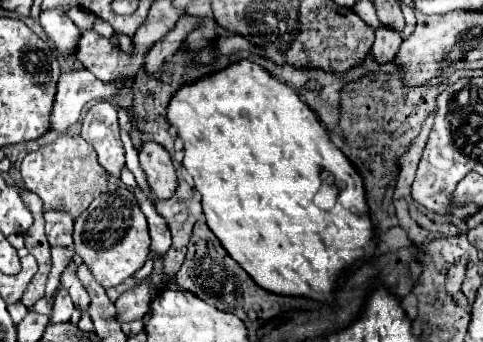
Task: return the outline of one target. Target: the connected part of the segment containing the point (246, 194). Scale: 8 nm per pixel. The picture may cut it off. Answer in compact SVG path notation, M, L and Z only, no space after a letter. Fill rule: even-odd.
M238 60L224 70L180 86L178 96L174 94L168 104L166 120L184 142L182 164L194 178L196 190L202 194L202 210L208 228L258 286L278 294L310 296L320 302L330 302L330 292L338 274L354 264L354 260L374 252L374 228L368 220L360 174L352 168L342 150L330 142L324 126L298 98L298 92L256 62ZM322 168L334 172L334 184L338 188L342 186L338 202L330 210L322 210L314 204L314 194L322 184Z

